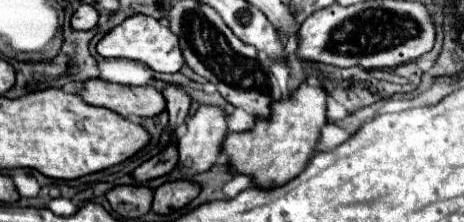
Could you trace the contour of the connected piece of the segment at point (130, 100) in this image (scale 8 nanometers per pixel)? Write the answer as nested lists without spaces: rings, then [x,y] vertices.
[[[90,78],[82,82],[78,94],[84,102],[110,108],[124,118],[156,116],[166,108],[164,96],[154,86],[124,86],[100,78]]]

